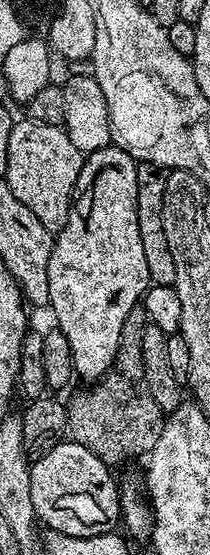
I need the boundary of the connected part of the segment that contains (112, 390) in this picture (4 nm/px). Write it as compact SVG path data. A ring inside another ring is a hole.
M144 307L133 308L131 314L127 314L127 322L123 322L113 367L100 380L85 386L82 392L67 400L68 435L110 466L125 464L136 456L144 457L152 452L155 442L159 442L159 434L163 434L166 413L162 412L159 402L151 398L143 374L141 347L146 323Z

